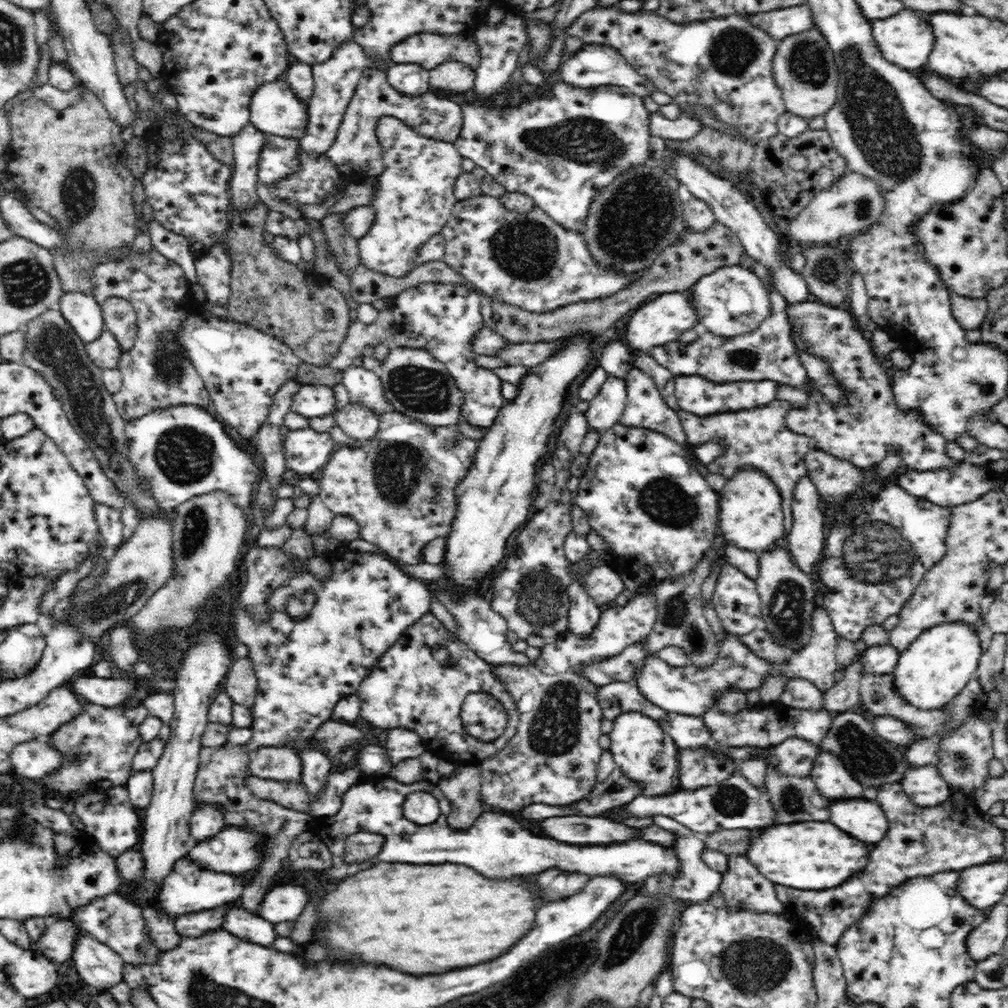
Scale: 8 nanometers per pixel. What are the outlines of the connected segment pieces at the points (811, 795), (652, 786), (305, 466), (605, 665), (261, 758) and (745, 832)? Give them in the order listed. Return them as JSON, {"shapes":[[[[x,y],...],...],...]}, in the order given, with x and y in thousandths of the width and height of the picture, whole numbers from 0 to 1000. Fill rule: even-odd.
{"shapes":[[[[762,765],[759,777],[772,808],[772,813],[766,818],[822,814],[823,795],[811,784],[806,772],[778,771]]],[[[619,706],[609,712],[603,730],[606,736],[604,745],[611,760],[624,772],[626,778],[632,779],[633,790],[665,789],[671,785],[674,742],[653,716],[634,706]]],[[[310,425],[288,428],[282,437],[285,464],[299,472],[307,472],[318,466],[333,444],[335,441],[326,429],[315,430]]],[[[639,633],[635,638],[622,642],[611,651],[606,651],[590,658],[580,658],[573,663],[580,675],[593,682],[598,682],[608,677],[628,676],[632,659],[637,658],[645,650],[644,646],[639,644],[641,634]]],[[[255,741],[248,746],[246,763],[262,773],[299,776],[300,759],[294,744],[288,741]]],[[[730,821],[726,823],[713,823],[697,829],[703,843],[717,846],[718,848],[739,848],[743,841],[743,833],[747,823]]]]}

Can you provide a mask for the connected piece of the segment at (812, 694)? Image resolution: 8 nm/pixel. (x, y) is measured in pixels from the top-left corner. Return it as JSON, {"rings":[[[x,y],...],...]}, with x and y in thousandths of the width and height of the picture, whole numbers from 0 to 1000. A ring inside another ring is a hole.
{"rings":[[[785,673],[780,676],[774,696],[787,703],[815,705],[816,686],[802,675]]]}

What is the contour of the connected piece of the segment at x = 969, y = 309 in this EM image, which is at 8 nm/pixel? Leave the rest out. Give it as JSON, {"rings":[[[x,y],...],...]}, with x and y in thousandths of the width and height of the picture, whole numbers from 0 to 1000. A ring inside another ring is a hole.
{"rings":[[[943,294],[943,309],[948,319],[957,327],[970,326],[980,310],[979,297]]]}

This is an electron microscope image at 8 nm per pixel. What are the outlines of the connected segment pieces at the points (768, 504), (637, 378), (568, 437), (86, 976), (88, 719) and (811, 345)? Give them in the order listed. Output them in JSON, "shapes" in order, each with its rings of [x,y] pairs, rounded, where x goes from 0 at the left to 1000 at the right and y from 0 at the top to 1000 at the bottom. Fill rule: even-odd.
{"shapes":[[[[734,465],[728,473],[722,475],[720,484],[712,489],[715,493],[712,524],[722,541],[753,550],[778,538],[780,528],[775,493],[758,469]]],[[[628,364],[621,377],[621,386],[622,403],[615,421],[649,427],[675,441],[682,439],[674,412],[659,400],[643,371]]],[[[579,410],[563,411],[553,442],[548,448],[548,462],[551,466],[549,494],[540,505],[533,506],[522,518],[520,525],[512,532],[512,540],[502,554],[500,565],[490,575],[486,603],[502,614],[504,636],[510,639],[522,636],[526,629],[533,629],[540,636],[551,635],[563,627],[563,606],[565,596],[561,583],[569,577],[563,565],[565,558],[560,551],[560,536],[567,528],[566,503],[568,493],[562,483],[566,473],[565,461],[576,450],[577,438],[584,430]]],[[[85,924],[76,929],[71,951],[80,973],[97,985],[107,985],[113,975],[120,974],[121,949]]],[[[81,695],[78,709],[53,725],[49,729],[49,737],[62,748],[72,748],[72,753],[65,753],[59,763],[44,769],[42,778],[48,784],[66,788],[70,792],[73,788],[84,786],[97,774],[107,774],[113,781],[125,780],[131,768],[131,753],[142,734],[137,721],[125,711],[120,700],[104,701]]],[[[804,298],[794,300],[794,302],[780,302],[780,312],[784,318],[785,334],[788,343],[791,346],[800,346],[800,348],[812,352],[813,355],[822,360],[825,372],[832,381],[840,387],[840,397],[831,404],[827,404],[821,396],[817,396],[812,386],[810,379],[804,378],[802,385],[803,403],[799,407],[786,407],[780,413],[781,424],[789,431],[796,431],[810,437],[812,445],[824,450],[829,454],[837,455],[850,461],[851,464],[870,461],[876,457],[878,450],[888,440],[889,444],[895,444],[897,463],[900,466],[929,466],[946,464],[946,458],[942,458],[939,451],[939,438],[932,430],[919,424],[913,413],[908,409],[891,409],[887,402],[887,387],[885,384],[884,370],[879,359],[873,359],[865,347],[864,339],[861,333],[857,331],[846,316],[846,313],[840,309],[840,305],[823,304]]]]}

